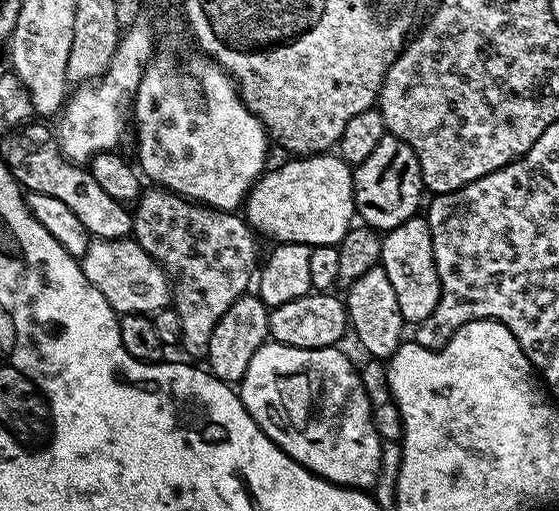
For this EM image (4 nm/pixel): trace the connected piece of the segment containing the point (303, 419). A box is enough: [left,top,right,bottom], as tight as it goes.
[237,342,384,490]

